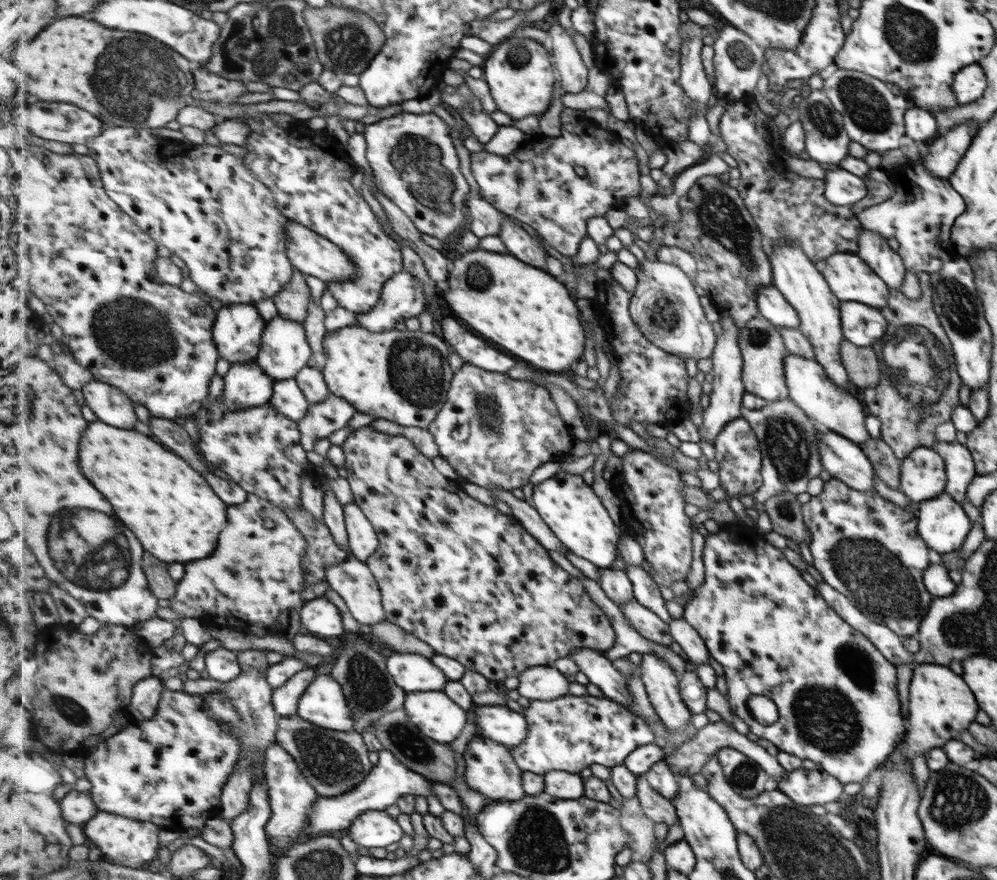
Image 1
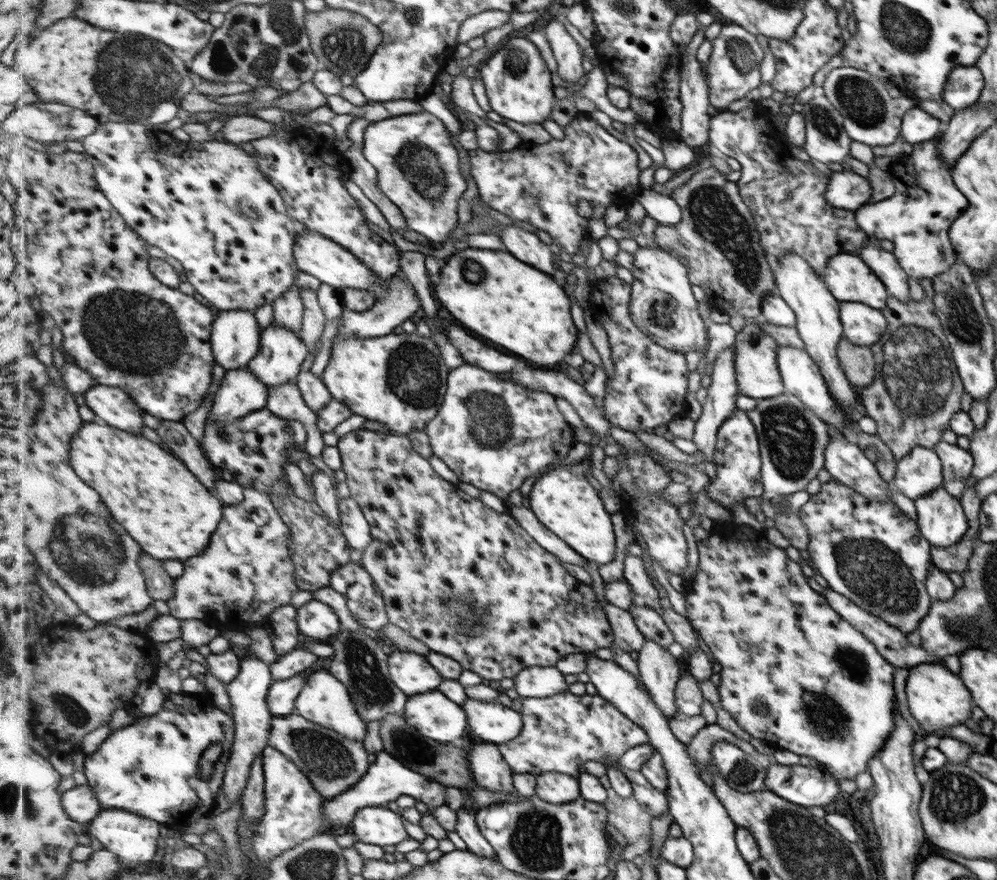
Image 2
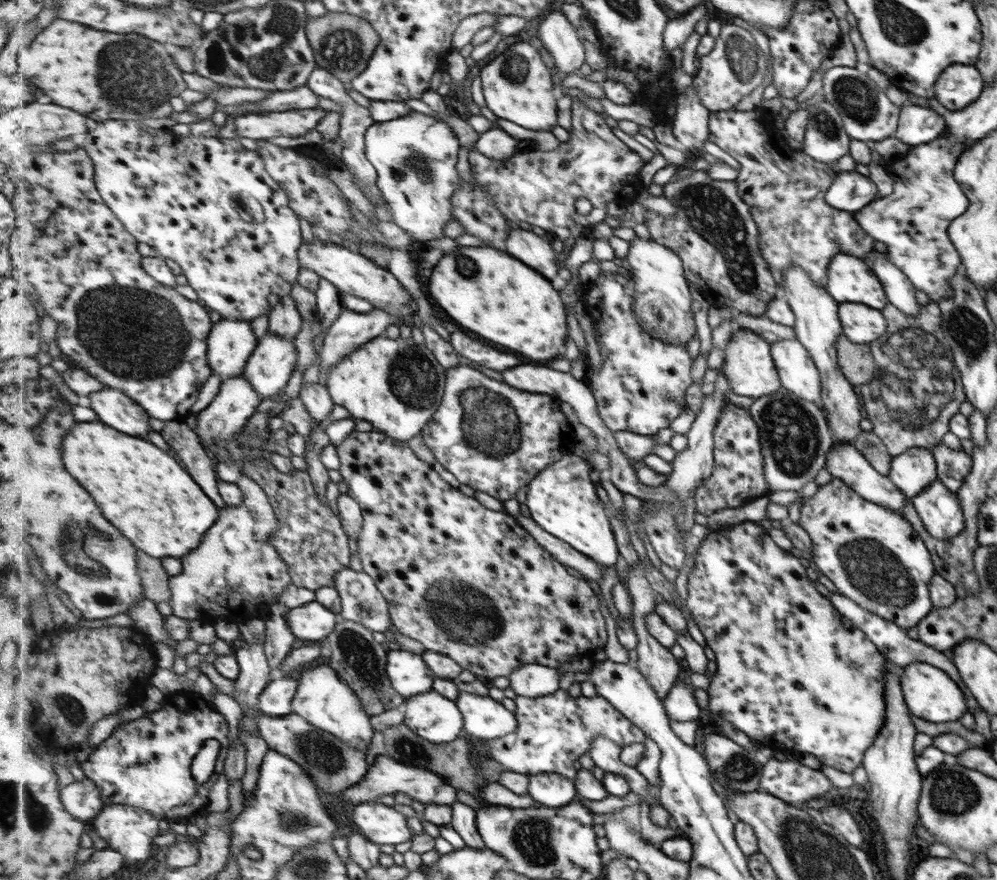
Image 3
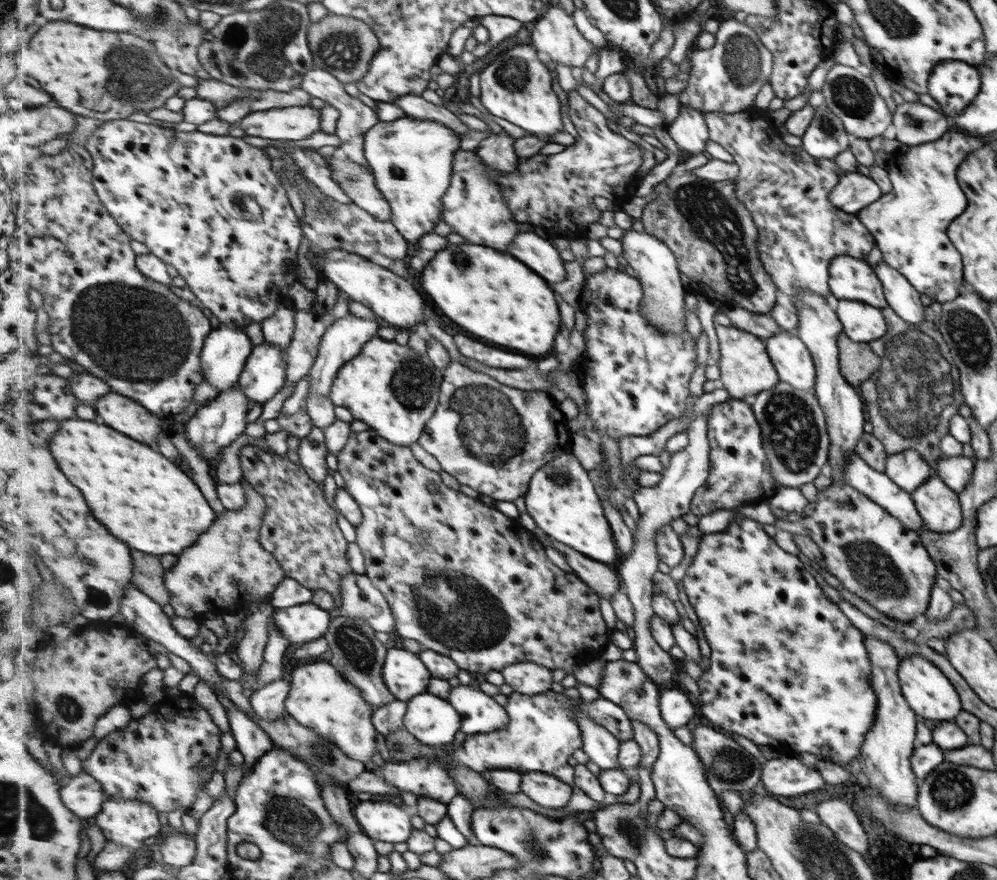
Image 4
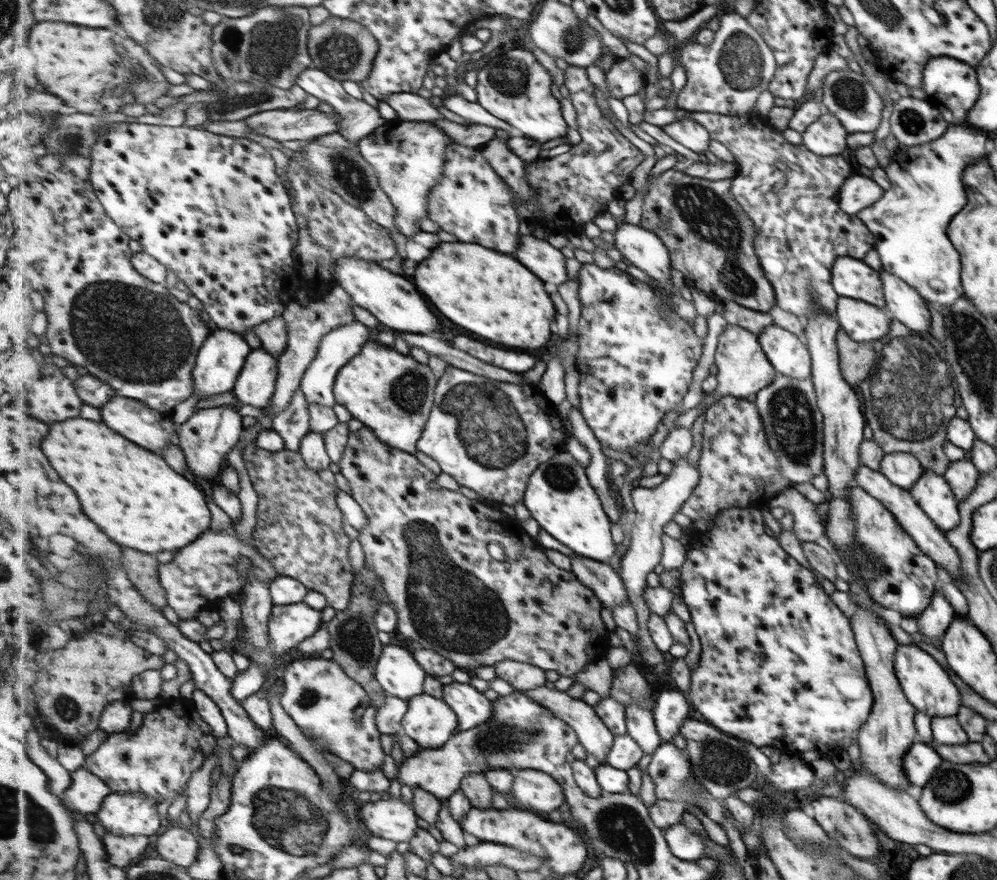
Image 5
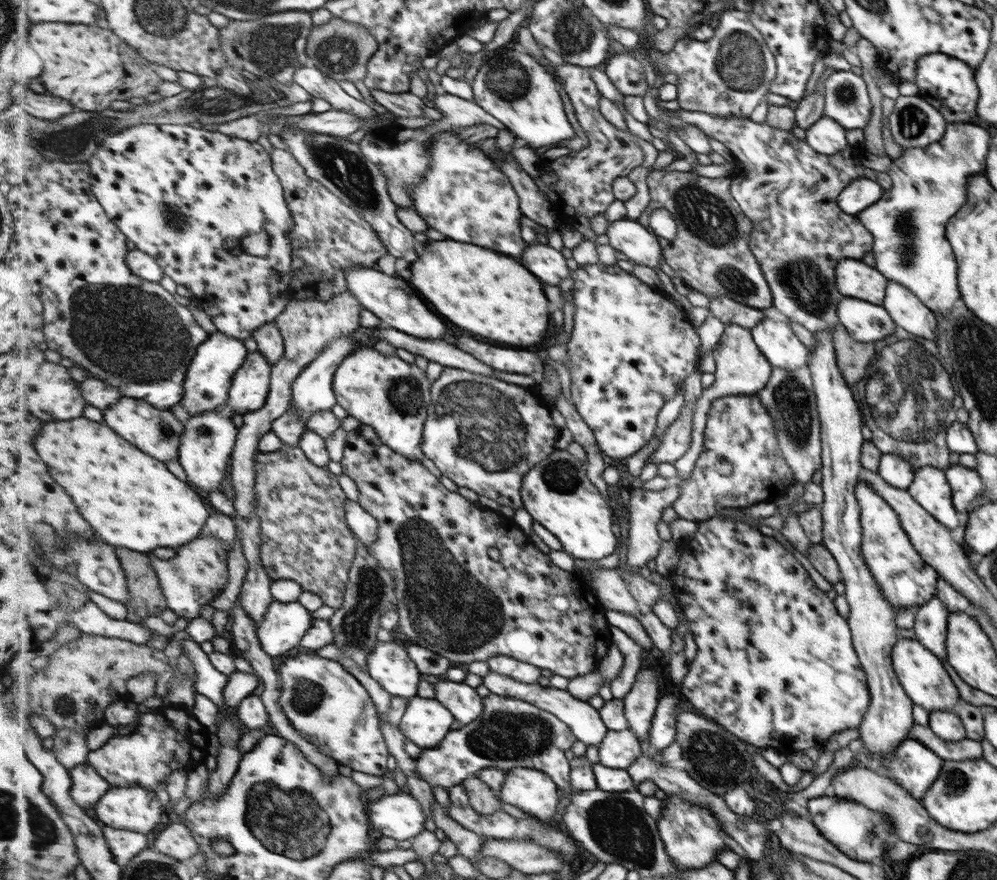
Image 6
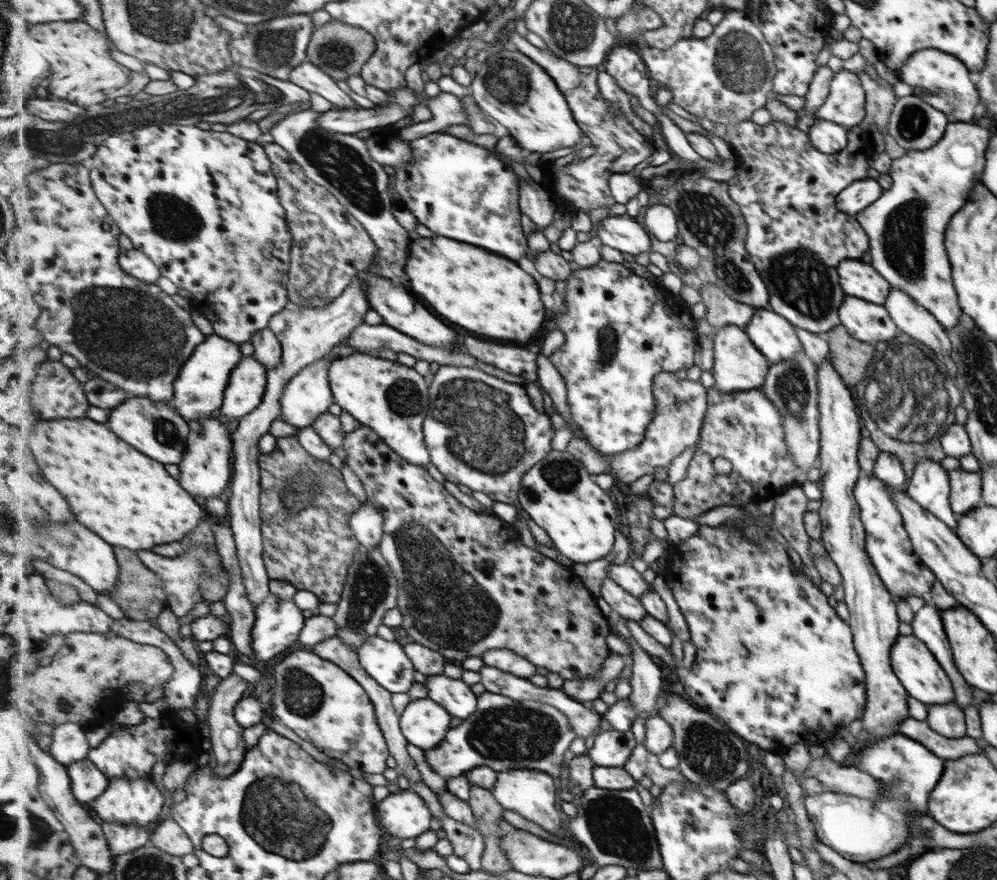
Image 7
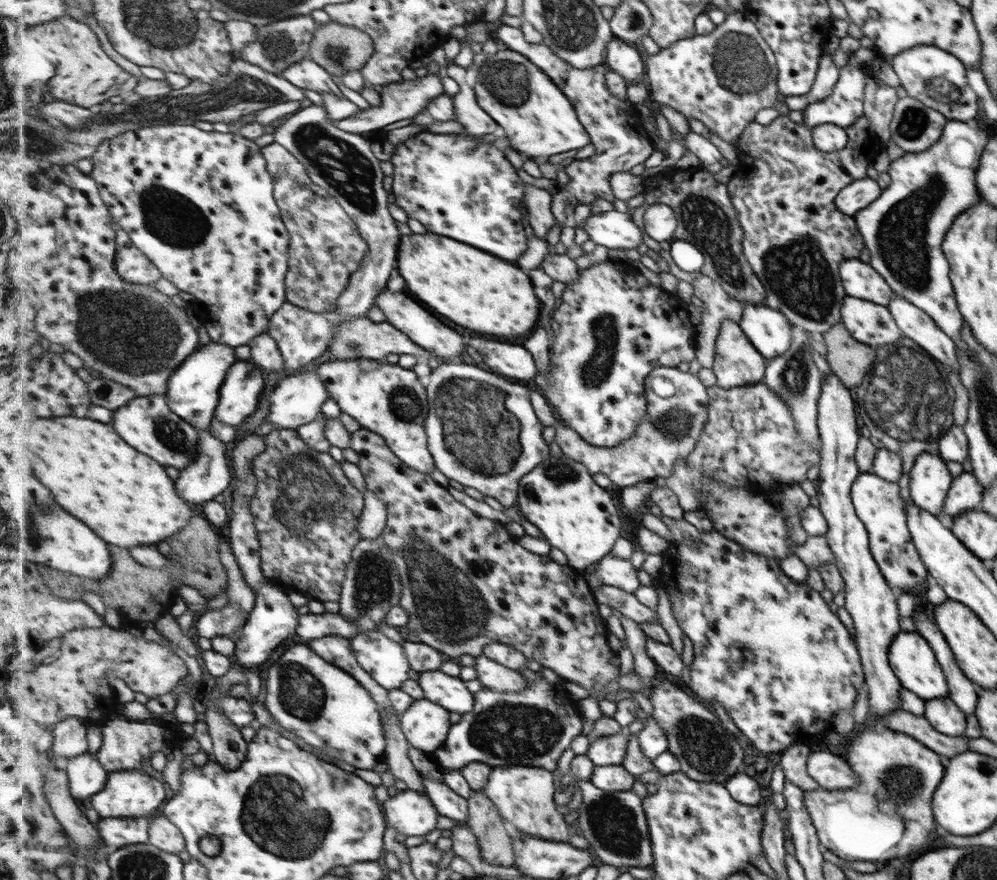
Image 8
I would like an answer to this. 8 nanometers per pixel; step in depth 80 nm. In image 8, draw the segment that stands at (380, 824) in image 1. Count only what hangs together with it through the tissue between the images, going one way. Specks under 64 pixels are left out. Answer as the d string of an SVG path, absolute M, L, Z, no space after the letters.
M406 789L381 804L386 822L407 836L425 836L437 828L440 812L423 792Z

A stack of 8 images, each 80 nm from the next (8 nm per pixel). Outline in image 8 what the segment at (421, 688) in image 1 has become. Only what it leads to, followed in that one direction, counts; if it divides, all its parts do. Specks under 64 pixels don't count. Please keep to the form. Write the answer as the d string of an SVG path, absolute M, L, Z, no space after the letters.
M376 630L355 636L352 647L359 664L383 688L401 689L410 680L412 664L402 642L393 642Z

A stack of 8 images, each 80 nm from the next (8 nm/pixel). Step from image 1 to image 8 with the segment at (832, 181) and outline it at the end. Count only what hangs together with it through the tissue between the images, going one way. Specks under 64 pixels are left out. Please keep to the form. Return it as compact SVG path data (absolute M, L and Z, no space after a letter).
M867 176L854 180L835 196L837 210L852 217L858 210L873 202L881 191L880 186Z

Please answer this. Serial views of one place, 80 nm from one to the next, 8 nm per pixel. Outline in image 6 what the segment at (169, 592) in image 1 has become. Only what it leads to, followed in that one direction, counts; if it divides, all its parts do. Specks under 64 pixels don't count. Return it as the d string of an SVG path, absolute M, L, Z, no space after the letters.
M119 548L117 554L125 570L127 588L131 592L131 614L133 604L137 604L135 608L141 618L161 614L168 608L168 603L151 558L129 548Z

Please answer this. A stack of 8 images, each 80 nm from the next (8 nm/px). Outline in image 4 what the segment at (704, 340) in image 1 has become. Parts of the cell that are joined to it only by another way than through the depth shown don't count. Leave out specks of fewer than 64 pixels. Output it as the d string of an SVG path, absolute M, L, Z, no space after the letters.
M630 230L620 239L623 244L622 261L632 267L644 288L642 312L648 323L661 328L663 332L683 332L685 330L685 309L683 295L687 286L681 270L677 268L677 256L667 244L651 234Z

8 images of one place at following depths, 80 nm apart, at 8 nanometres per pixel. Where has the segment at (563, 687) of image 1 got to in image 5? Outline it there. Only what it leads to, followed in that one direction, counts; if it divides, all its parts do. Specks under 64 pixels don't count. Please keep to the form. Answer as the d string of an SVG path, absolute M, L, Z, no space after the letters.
M504 660L496 664L495 672L516 690L533 690L538 686L545 686L545 670L529 663Z

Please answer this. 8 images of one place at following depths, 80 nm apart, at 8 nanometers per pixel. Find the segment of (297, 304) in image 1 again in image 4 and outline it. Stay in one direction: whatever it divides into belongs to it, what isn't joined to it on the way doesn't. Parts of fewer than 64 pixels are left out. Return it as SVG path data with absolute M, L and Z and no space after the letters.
M291 306L279 308L275 315L262 322L262 327L267 343L274 344L287 351L294 339L293 334L295 334L295 308Z

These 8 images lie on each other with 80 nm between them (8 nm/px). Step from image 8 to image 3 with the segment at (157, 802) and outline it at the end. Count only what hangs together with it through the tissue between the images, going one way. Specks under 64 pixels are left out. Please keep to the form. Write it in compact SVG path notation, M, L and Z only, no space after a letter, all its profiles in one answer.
M107 804L94 820L95 822L92 823L95 826L95 831L99 832L102 839L109 842L108 847L111 846L123 854L127 862L151 858L153 838L159 836L161 826L159 826L159 818L153 816L148 810L128 804Z

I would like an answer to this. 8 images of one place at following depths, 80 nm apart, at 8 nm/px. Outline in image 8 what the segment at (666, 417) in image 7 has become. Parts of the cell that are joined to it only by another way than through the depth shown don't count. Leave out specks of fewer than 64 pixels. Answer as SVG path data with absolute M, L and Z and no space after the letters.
M660 367L655 369L646 380L648 390L648 416L638 426L638 431L632 438L624 440L615 448L603 448L589 444L573 428L567 426L555 413L548 398L533 385L530 393L537 416L545 426L553 426L559 421L562 425L556 427L555 441L563 454L573 460L587 465L592 474L607 474L612 481L621 488L639 484L639 481L656 479L659 476L669 478L673 474L675 462L679 458L691 454L703 434L704 424L707 422L708 395L707 387L703 386L696 376L680 368Z

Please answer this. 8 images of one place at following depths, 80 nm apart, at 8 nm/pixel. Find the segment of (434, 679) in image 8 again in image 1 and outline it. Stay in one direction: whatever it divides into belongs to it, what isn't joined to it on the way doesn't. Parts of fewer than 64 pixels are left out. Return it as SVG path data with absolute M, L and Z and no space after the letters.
M476 706L473 710L477 734L492 738L512 748L525 742L529 721L524 714L513 712L507 706Z

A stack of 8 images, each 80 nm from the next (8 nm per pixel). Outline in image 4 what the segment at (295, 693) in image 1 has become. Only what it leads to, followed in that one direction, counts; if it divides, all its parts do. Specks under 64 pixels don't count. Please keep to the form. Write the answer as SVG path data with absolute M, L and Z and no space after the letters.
M277 679L270 682L250 695L251 710L266 721L274 721L287 716L285 701L289 699L291 689L291 681Z

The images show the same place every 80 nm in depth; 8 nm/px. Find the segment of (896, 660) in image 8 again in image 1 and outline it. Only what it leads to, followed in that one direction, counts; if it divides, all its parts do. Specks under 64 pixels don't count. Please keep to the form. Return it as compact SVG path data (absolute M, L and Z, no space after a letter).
M939 664L913 665L907 708L909 730L905 736L909 740L909 750L905 750L909 764L914 756L924 755L930 748L942 748L947 740L958 739L959 732L975 720L975 712L977 704L971 696L971 689L949 667Z

